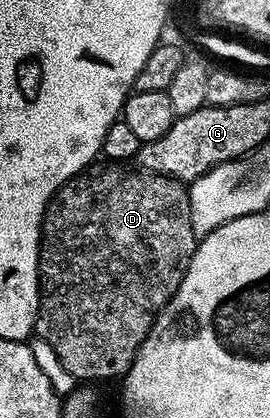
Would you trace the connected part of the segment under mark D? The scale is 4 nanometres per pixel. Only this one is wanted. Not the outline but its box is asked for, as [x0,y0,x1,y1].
[33,165,196,381]

